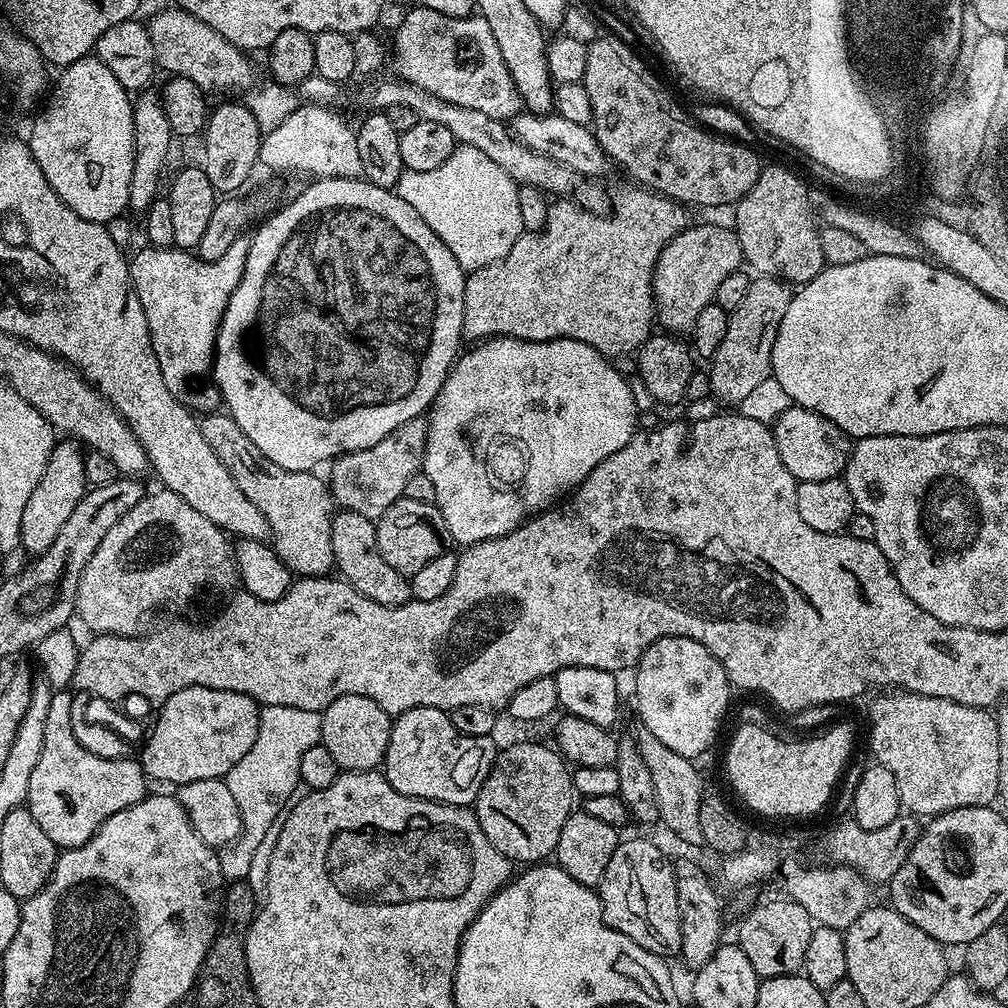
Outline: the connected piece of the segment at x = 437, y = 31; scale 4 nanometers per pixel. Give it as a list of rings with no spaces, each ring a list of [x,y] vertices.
[[[423,6],[410,9],[396,28],[396,68],[400,71],[397,72],[399,79],[442,98],[442,102],[454,102],[454,106],[478,110],[486,114],[486,118],[508,122],[522,111],[520,95],[510,78],[510,70],[506,70],[506,62],[502,62],[502,50],[498,50],[494,30],[490,30],[490,22],[479,14],[443,16],[438,10]]]

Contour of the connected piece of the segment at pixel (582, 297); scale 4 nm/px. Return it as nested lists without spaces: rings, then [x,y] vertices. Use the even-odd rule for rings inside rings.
[[[643,186],[618,189],[612,196],[612,216],[599,216],[599,211],[585,208],[571,198],[553,199],[542,231],[525,232],[510,246],[506,258],[467,273],[464,336],[472,342],[493,336],[513,336],[516,340],[534,342],[570,338],[594,346],[609,358],[631,357],[653,335],[656,300],[652,296],[652,275],[662,250],[681,230],[689,227],[688,212],[679,200],[669,200]]]

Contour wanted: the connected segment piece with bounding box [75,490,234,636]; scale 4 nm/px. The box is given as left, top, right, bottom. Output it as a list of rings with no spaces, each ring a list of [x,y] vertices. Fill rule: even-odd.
[[[159,490],[145,494],[110,530],[98,550],[86,562],[76,591],[75,615],[92,634],[102,636],[136,636],[144,619],[159,604],[171,605],[176,592],[184,592],[188,584],[208,580],[216,568],[228,564],[234,544],[210,518],[198,514],[190,502],[182,502],[178,494]]]

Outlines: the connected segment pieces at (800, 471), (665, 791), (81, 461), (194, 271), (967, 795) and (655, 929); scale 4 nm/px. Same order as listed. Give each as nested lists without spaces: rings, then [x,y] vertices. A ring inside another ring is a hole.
[[[799,406],[788,407],[771,425],[772,437],[776,439],[778,454],[786,462],[786,470],[796,481],[822,482],[835,480],[843,473],[852,452],[853,441],[834,422],[822,418],[814,410]]]
[[[642,726],[637,727],[634,739],[638,750],[642,754],[642,762],[650,770],[654,782],[654,794],[658,794],[659,823],[665,824],[684,844],[704,844],[702,838],[702,822],[698,822],[698,810],[701,800],[705,799],[706,791],[700,785],[700,772],[695,768],[693,761],[682,754],[674,754],[670,746],[658,742],[650,730]]]
[[[71,438],[61,439],[50,454],[49,461],[46,462],[41,481],[38,482],[38,486],[35,487],[22,510],[20,548],[23,551],[39,554],[53,545],[54,538],[58,538],[58,533],[62,531],[62,525],[70,519],[74,506],[82,502],[84,493],[89,487],[89,473],[85,449]]]
[[[241,234],[230,250],[226,250],[226,254],[217,260],[201,260],[199,255],[175,246],[144,246],[136,257],[131,257],[132,285],[136,287],[142,310],[146,314],[154,354],[158,358],[158,366],[162,366],[162,378],[170,394],[179,400],[187,401],[188,395],[197,391],[190,399],[193,409],[212,410],[217,407],[217,389],[212,386],[200,388],[199,376],[207,377],[212,371],[216,335],[226,306],[238,282],[242,282],[251,245],[251,239]]]
[[[888,690],[868,708],[872,723],[875,763],[886,766],[898,782],[898,798],[909,813],[920,818],[940,816],[966,806],[995,805],[998,794],[998,726],[989,709],[962,706],[946,698],[930,698],[903,690]]]
[[[624,840],[616,845],[610,863],[606,865],[606,874],[602,874],[598,885],[598,895],[604,920],[618,934],[626,934],[630,942],[638,942],[642,950],[661,958],[672,958],[682,946],[682,926],[678,914],[678,890],[676,889],[676,869],[673,861],[664,857],[664,852],[648,840]]]

